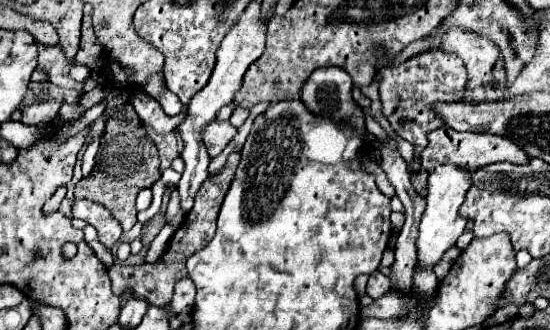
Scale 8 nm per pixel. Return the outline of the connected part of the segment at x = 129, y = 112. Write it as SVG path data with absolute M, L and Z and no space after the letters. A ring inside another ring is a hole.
M128 103L124 109L110 117L106 123L106 133L100 139L100 151L96 155L94 171L88 179L82 179L74 187L76 199L88 199L104 205L122 225L124 231L130 231L136 223L134 201L140 189L152 187L160 179L160 159L154 141L148 137L144 123L138 119L134 107Z

